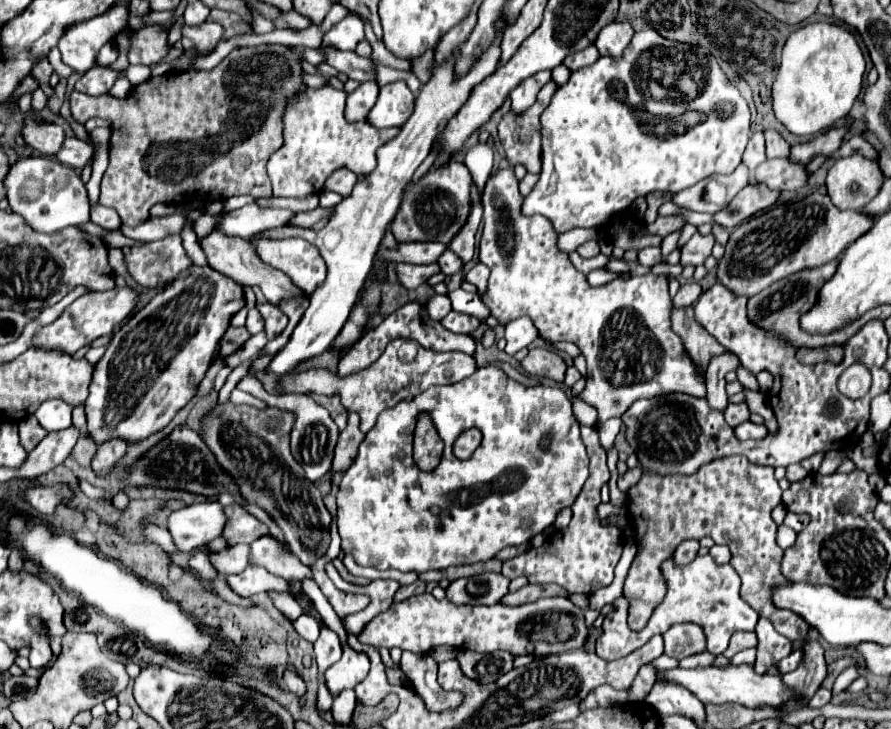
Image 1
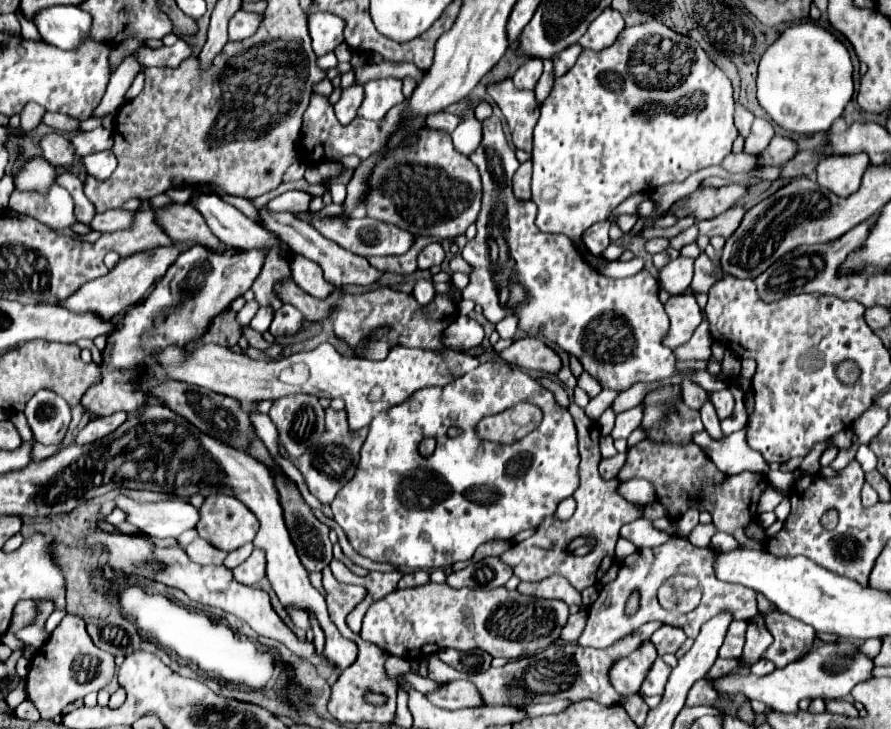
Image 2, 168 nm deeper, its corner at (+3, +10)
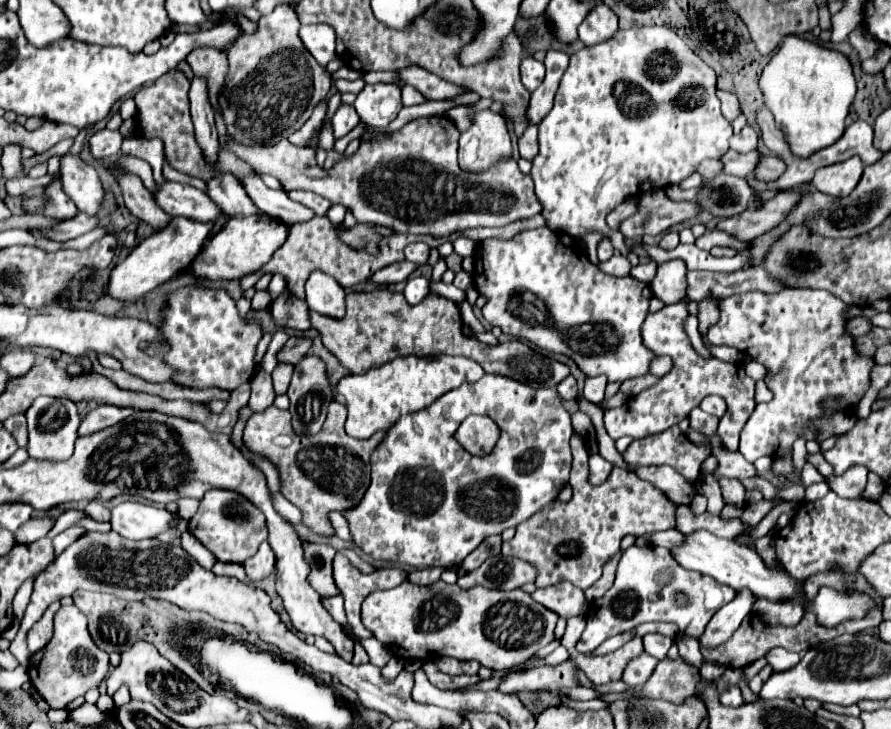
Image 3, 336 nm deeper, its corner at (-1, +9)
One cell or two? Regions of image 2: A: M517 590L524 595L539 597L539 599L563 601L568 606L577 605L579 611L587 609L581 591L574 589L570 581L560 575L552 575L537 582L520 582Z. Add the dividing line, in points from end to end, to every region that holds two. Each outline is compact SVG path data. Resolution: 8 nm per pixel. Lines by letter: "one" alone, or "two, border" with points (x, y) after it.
A: one

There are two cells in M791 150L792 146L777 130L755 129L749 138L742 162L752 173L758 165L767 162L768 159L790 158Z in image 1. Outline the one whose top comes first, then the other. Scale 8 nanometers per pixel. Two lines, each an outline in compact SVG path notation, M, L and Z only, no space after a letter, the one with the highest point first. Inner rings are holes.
M755 129L751 134L751 138L749 138L749 143L743 154L742 162L752 173L758 165L767 161L768 157L766 154L764 132L760 129Z
M766 129L763 132L768 159L790 158L792 146L790 146L789 142L787 142L777 130Z

